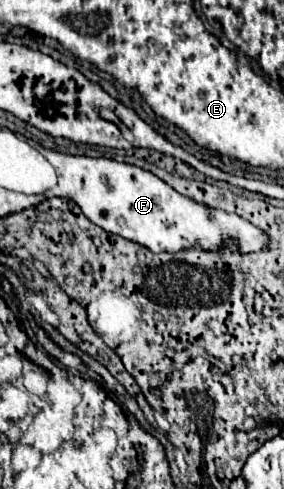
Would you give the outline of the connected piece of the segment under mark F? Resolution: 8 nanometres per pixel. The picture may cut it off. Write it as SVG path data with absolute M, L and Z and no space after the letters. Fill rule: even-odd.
M58 151L50 153L50 165L54 165L58 173L58 185L50 191L54 193L54 197L72 199L94 225L102 227L108 233L144 245L152 253L178 253L194 245L202 247L204 251L218 251L226 239L232 239L238 247L238 253L242 255L268 247L268 235L254 227L250 221L234 213L196 203L194 199L180 195L150 171L104 157L92 159L64 155Z

